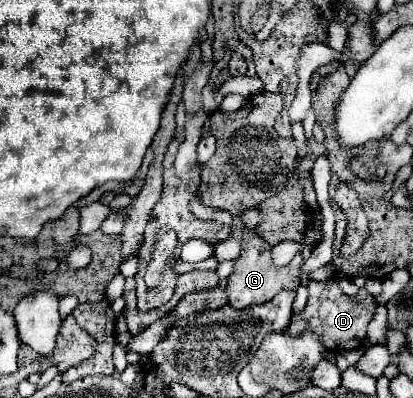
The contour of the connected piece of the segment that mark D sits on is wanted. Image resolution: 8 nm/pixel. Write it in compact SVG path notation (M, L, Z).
M335 280L309 282L307 290L307 306L299 314L293 314L287 334L297 336L305 330L313 330L321 338L323 346L333 352L353 350L353 348L361 346L365 340L365 334L367 334L367 326L375 314L375 304L373 304L371 296L367 292L361 292L357 298L345 296Z

